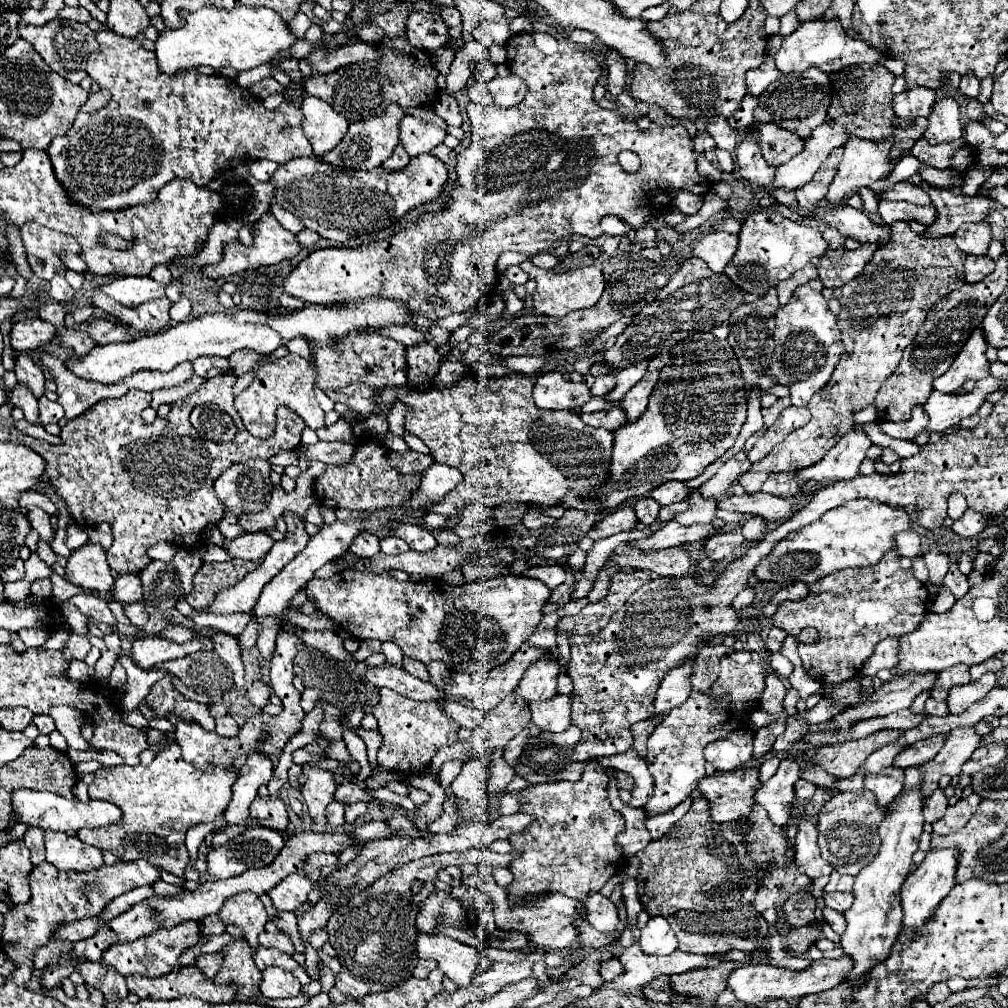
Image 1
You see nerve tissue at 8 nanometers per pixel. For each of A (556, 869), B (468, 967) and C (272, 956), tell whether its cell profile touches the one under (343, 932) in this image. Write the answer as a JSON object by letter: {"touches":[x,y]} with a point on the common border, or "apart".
{"A":{"touches":[515,858]},"B":{"touches":[415,948]},"C":"apart"}

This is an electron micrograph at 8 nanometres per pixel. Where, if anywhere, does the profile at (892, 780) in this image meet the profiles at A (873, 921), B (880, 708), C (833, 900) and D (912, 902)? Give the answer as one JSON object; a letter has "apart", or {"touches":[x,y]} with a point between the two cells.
{"A":{"touches":[894,798]},"B":"apart","C":"apart","D":"apart"}

